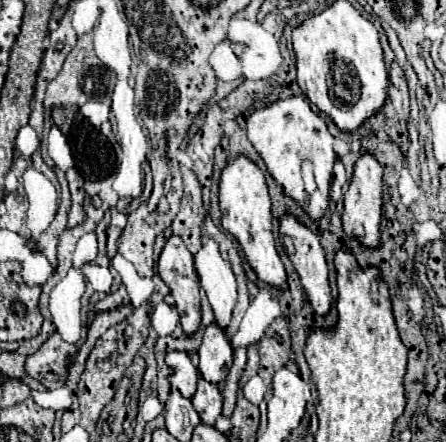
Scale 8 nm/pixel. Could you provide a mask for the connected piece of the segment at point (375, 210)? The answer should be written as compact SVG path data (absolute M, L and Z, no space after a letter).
M366 151L358 157L350 187L344 193L344 213L342 213L344 231L356 237L358 241L362 241L366 247L376 247L380 243L380 237L378 237L380 215L382 215L382 167L378 159L370 151Z

